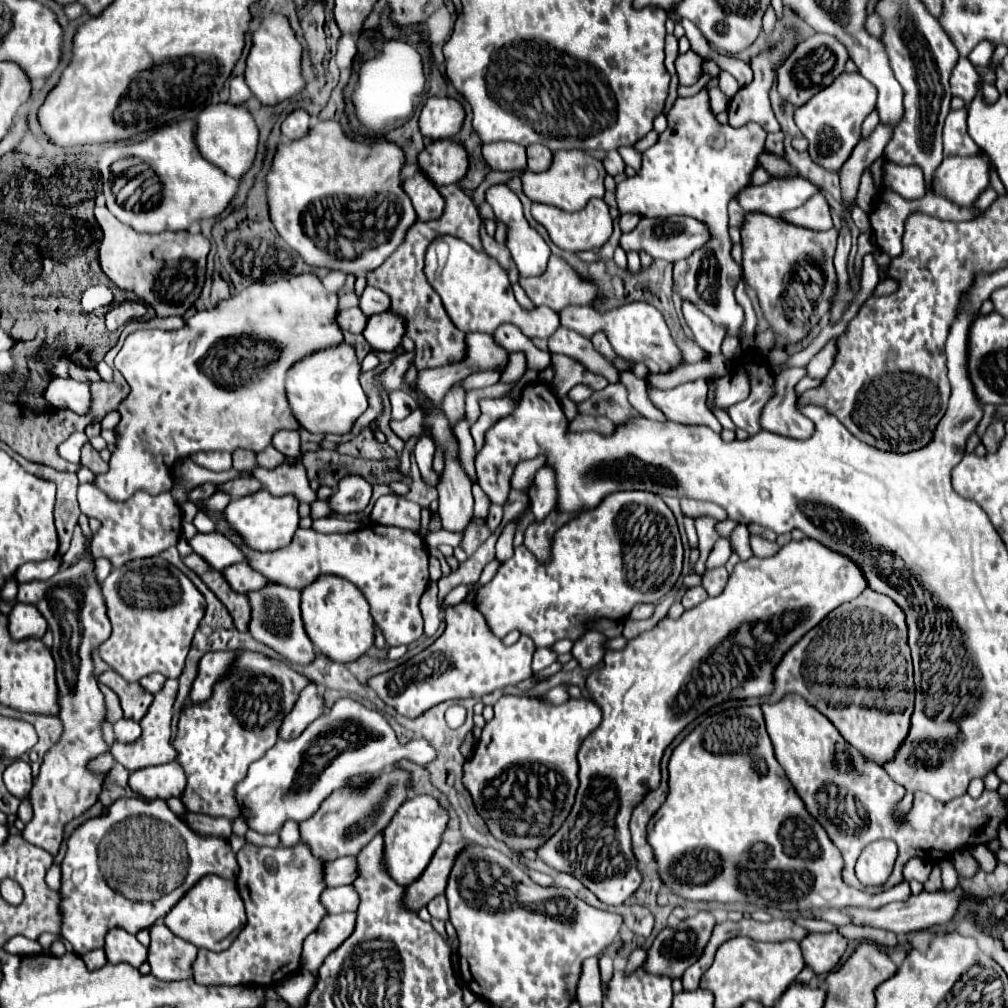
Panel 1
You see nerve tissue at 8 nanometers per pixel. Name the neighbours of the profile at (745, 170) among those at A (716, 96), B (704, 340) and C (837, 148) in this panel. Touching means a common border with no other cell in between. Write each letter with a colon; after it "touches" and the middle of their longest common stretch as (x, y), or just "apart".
A: touches (709, 105)
B: touches (707, 314)
C: apart

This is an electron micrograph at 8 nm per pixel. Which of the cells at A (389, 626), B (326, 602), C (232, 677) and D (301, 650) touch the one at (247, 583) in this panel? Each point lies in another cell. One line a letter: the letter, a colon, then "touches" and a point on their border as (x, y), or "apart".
A: touches (256, 571)
B: apart
C: apart
D: touches (257, 589)

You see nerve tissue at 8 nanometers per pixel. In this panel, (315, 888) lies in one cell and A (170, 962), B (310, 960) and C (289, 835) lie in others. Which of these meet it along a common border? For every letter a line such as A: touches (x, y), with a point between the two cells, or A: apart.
A: touches (193, 963)
B: touches (306, 937)
C: touches (291, 846)

